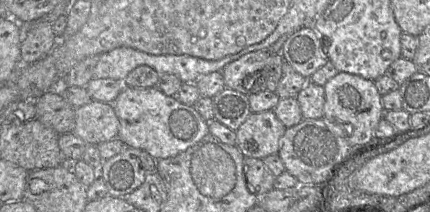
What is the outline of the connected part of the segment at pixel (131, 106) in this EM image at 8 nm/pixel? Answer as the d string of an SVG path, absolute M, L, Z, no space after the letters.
M125 87L112 104L119 119L117 138L128 147L146 151L156 160L173 157L185 151L209 133L208 121L193 106L179 102L156 87Z

